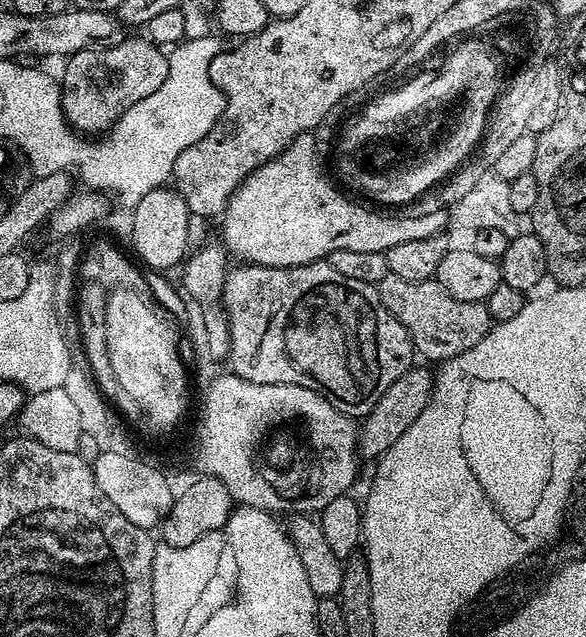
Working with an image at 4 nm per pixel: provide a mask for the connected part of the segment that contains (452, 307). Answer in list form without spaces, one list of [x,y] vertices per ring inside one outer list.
[[[387,273],[378,290],[386,310],[409,333],[415,352],[433,363],[449,361],[454,355],[462,355],[462,351],[470,351],[470,347],[488,334],[494,324],[485,302],[454,299],[454,295],[447,293],[434,279],[410,283],[398,279],[398,275]]]

